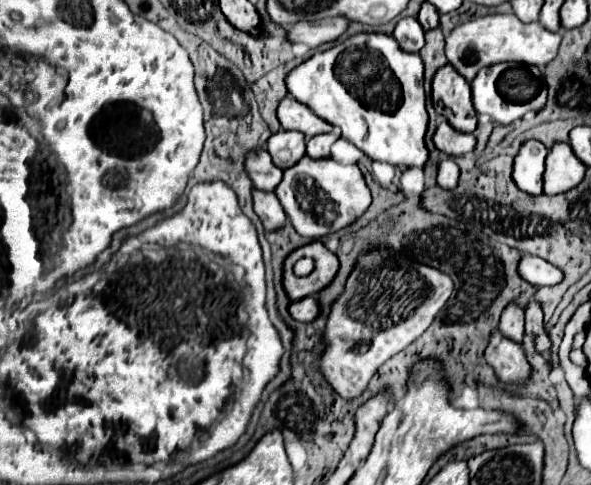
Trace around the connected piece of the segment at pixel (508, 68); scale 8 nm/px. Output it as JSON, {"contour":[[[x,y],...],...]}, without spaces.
{"contour":[[[497,63],[483,67],[471,81],[473,105],[479,113],[489,115],[493,121],[509,125],[523,119],[525,113],[539,113],[547,103],[547,83],[543,77],[543,67],[533,67],[525,63]]]}

